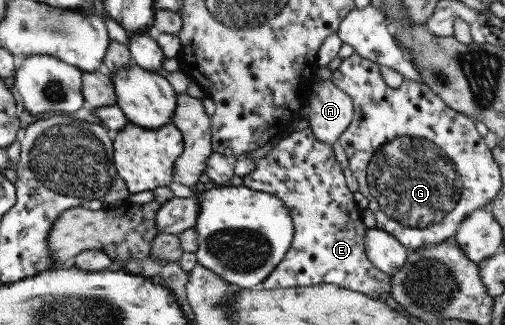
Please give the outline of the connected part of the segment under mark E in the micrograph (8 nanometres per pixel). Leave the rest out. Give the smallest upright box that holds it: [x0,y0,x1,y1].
[241,126,391,299]

